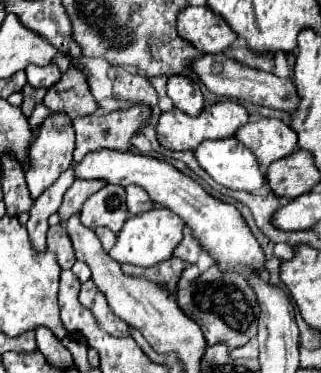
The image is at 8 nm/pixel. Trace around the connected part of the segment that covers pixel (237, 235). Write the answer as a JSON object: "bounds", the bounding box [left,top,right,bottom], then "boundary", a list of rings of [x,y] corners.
{"bounds":[76,149,264,275],"boundary":[[[100,149],[88,153],[88,157],[82,159],[82,163],[76,165],[76,177],[78,179],[106,179],[108,183],[116,183],[122,187],[128,185],[140,185],[154,203],[172,209],[176,215],[184,219],[184,223],[192,229],[192,235],[200,241],[200,245],[214,257],[216,265],[228,271],[240,271],[244,267],[252,269],[258,275],[264,275],[264,251],[256,237],[252,235],[252,229],[248,227],[242,213],[232,205],[224,203],[220,199],[214,199],[202,185],[198,185],[192,177],[178,171],[174,165],[166,163],[164,159],[142,155],[142,153],[130,153],[130,151],[114,151],[114,149]]]}

